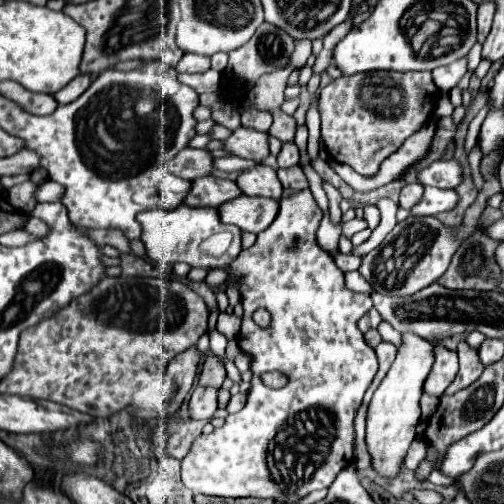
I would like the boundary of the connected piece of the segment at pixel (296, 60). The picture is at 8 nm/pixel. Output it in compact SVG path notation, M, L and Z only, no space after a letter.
M296 41L296 49L292 53L292 67L304 65L312 53L312 43L310 41Z

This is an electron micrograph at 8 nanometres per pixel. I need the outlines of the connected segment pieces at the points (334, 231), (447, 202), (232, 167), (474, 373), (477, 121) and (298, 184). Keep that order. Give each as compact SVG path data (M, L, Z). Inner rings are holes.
M328 211L323 212L322 223L320 223L316 235L318 235L318 243L324 245L324 249L328 247L330 253L332 253L332 251L338 251L338 241L340 241L342 229L330 221Z
M426 187L422 199L410 209L410 215L436 215L442 211L450 211L456 203L458 195L454 189Z
M220 157L220 159L216 159L216 169L220 169L220 171L246 171L254 165L256 165L256 161L248 161L242 157Z
M462 341L462 343L458 345L458 357L460 357L460 371L458 371L456 379L448 385L446 395L452 395L452 393L456 393L458 389L468 387L468 385L474 383L474 381L482 375L482 371L484 371L484 365L480 363L480 359L478 359L478 355L476 355L476 349L468 347L466 341Z
M486 104L485 107L479 111L478 115L475 116L475 118L471 121L468 127L467 136L465 140L465 151L469 154L472 148L476 145L478 133L480 131L480 127L488 114L490 110L490 107L488 107L488 104Z
M298 165L288 167L288 169L278 169L278 177L280 177L280 183L284 187L292 187L292 189L298 189L298 191L308 187L306 175L302 173L302 169Z

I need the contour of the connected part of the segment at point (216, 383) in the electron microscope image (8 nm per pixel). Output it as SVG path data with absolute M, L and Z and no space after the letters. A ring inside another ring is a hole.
M208 355L204 365L202 365L202 371L200 371L200 377L198 377L198 383L200 385L212 385L212 387L222 387L222 381L226 379L226 369L224 369L224 361L216 355Z

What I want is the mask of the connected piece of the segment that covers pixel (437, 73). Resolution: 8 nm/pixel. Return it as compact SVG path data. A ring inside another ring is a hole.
M460 59L456 63L450 63L448 67L438 67L432 71L434 75L434 83L440 91L444 89L452 89L456 87L456 83L462 79L464 75L464 69L466 69L466 59Z

